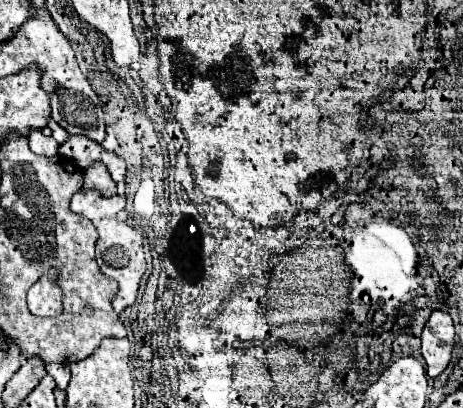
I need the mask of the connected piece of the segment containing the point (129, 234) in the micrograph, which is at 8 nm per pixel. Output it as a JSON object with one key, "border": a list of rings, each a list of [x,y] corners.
{"border":[[[90,190],[90,192],[76,192],[72,202],[70,202],[70,210],[78,216],[88,218],[94,228],[98,230],[98,240],[96,240],[96,262],[98,268],[104,276],[112,278],[118,282],[118,292],[112,298],[112,306],[116,312],[128,308],[130,304],[134,304],[136,300],[136,292],[138,292],[138,284],[142,274],[146,272],[146,262],[144,262],[144,236],[140,230],[136,230],[134,226],[118,220],[118,212],[124,210],[126,206],[126,198],[124,194],[116,194],[112,198],[102,198],[98,192]]]}

